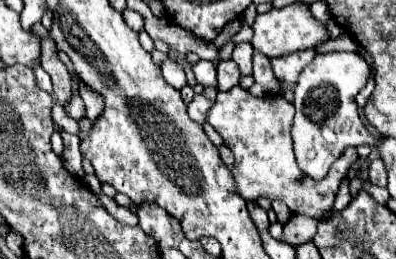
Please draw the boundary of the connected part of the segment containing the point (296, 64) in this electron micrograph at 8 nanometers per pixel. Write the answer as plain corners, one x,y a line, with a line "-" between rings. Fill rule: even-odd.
302,49
302,51
294,51
290,55
272,59
272,69
274,69
276,79
282,83
288,83
288,85
294,85
300,71
314,59
314,55
316,55
314,49

